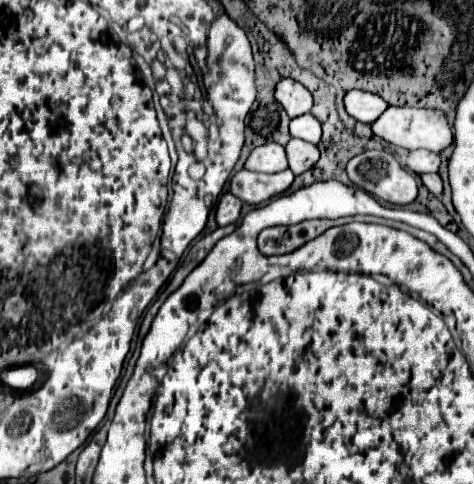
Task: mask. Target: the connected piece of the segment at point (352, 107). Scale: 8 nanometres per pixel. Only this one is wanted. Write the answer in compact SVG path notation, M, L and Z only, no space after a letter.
M352 89L344 95L344 107L346 107L346 113L356 121L374 123L374 119L378 119L386 111L388 103L368 91Z

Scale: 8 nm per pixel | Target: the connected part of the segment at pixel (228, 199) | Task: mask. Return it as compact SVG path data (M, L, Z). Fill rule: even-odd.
M224 193L216 207L216 223L220 227L228 223L236 223L240 217L240 209L242 209L242 201L236 199L232 193Z

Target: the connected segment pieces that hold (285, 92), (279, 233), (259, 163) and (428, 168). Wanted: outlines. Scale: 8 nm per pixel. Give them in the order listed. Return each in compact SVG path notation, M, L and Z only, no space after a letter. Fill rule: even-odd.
M282 79L276 85L274 97L284 107L288 117L298 117L298 115L304 115L304 113L308 113L312 109L310 91L302 83L292 81L292 79Z
M344 217L334 223L324 221L324 219L316 219L316 221L302 221L292 227L270 227L258 235L258 249L264 255L292 253L294 249L308 243L312 237L322 235L332 225L342 225L342 223L352 223L352 221L354 221L352 217Z
M266 143L266 145L254 147L250 157L246 159L244 167L248 171L256 171L256 173L278 173L278 171L284 171L288 167L284 147L278 145L278 143Z
M418 149L418 151L410 151L406 157L406 167L420 175L420 173L436 173L440 165L440 159L436 153L426 151L426 149Z

